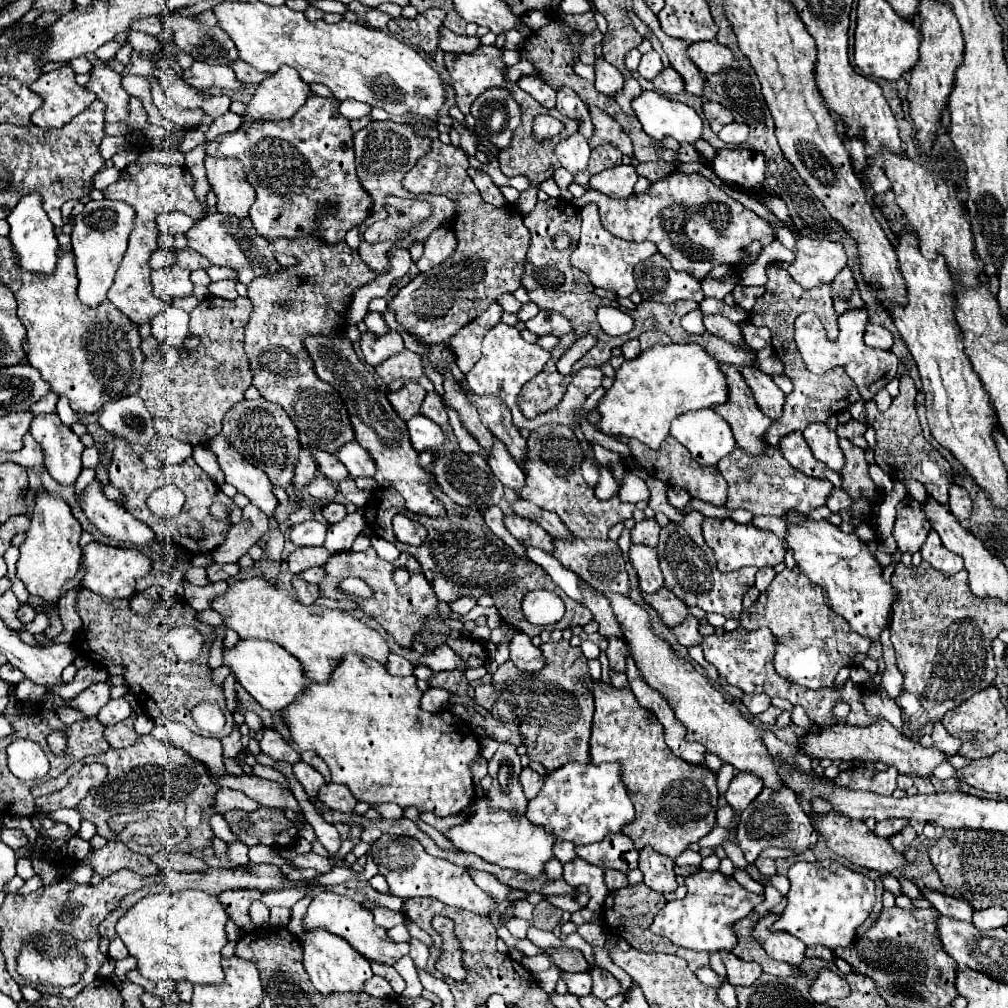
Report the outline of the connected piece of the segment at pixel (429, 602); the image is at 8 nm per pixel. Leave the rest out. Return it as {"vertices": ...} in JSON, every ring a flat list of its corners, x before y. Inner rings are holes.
{"vertices":[[367,548,365,552,357,554,357,552,339,552,339,554,333,554,329,558,329,562,325,564,325,570,327,570,327,580,323,580,323,584,319,584,319,594,323,598,329,598,333,600,342,600,346,598,345,594,337,590,337,582,343,580,343,578,363,578,373,590,375,590,375,596,371,600,357,601,359,608,375,618,391,636,393,640,403,646,403,648,413,648,413,642,415,642,415,636,421,634,421,630,427,626,427,622,433,622,433,620,439,620,441,614,439,614,439,600,435,598,433,590,431,590,431,584,427,582,427,578,423,578,423,572,419,570,419,562,415,562,413,556,409,554,401,554,397,560,393,562,387,562,383,560,375,548],[397,566,405,566,409,572,411,572,411,580,399,588,393,584,391,580,391,572,397,568]]}

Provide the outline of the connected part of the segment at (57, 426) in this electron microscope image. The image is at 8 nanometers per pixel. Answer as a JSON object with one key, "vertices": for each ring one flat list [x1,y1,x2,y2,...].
{"vertices":[[57,412,39,414,31,422,31,434,47,454,45,468,61,484,73,484,81,474,81,452,85,446,79,436,65,426]]}

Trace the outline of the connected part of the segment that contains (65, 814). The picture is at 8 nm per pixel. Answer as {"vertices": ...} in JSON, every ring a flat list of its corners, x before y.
{"vertices":[[65,808,52,812,50,816,54,821,67,823,71,834,77,833,80,828,82,817,77,810]]}

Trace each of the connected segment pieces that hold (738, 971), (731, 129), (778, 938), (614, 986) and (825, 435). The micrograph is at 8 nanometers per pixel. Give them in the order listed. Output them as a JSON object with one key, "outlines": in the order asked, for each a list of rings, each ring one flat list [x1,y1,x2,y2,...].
{"outlines":[[[721,952,723,964,727,968,729,984,733,986,751,986,761,976,761,966,755,962,745,962,733,952]],[[739,122,727,124,727,126,719,132,719,138,721,138,725,144,741,146,741,144,749,138,749,126,747,126,747,124,739,124]],[[779,914,761,916,761,920,757,922,757,926,753,930,753,936,771,958,799,966,805,960,805,946,803,946,803,942,799,942,799,938,795,938,791,934,783,934,781,930,773,932,771,926,777,918,779,918]],[[595,966,595,968,591,970,591,976,593,976,593,994,595,994,597,998,607,1000,607,998,611,998,611,996,615,996,615,994,621,992,619,980,617,980,613,974,605,972,603,968,597,968,597,966]],[[811,424,807,430,803,430,803,436,813,450,815,458,825,462,831,470,839,472,843,470,843,452,837,444,837,434,831,432,825,424]]]}

